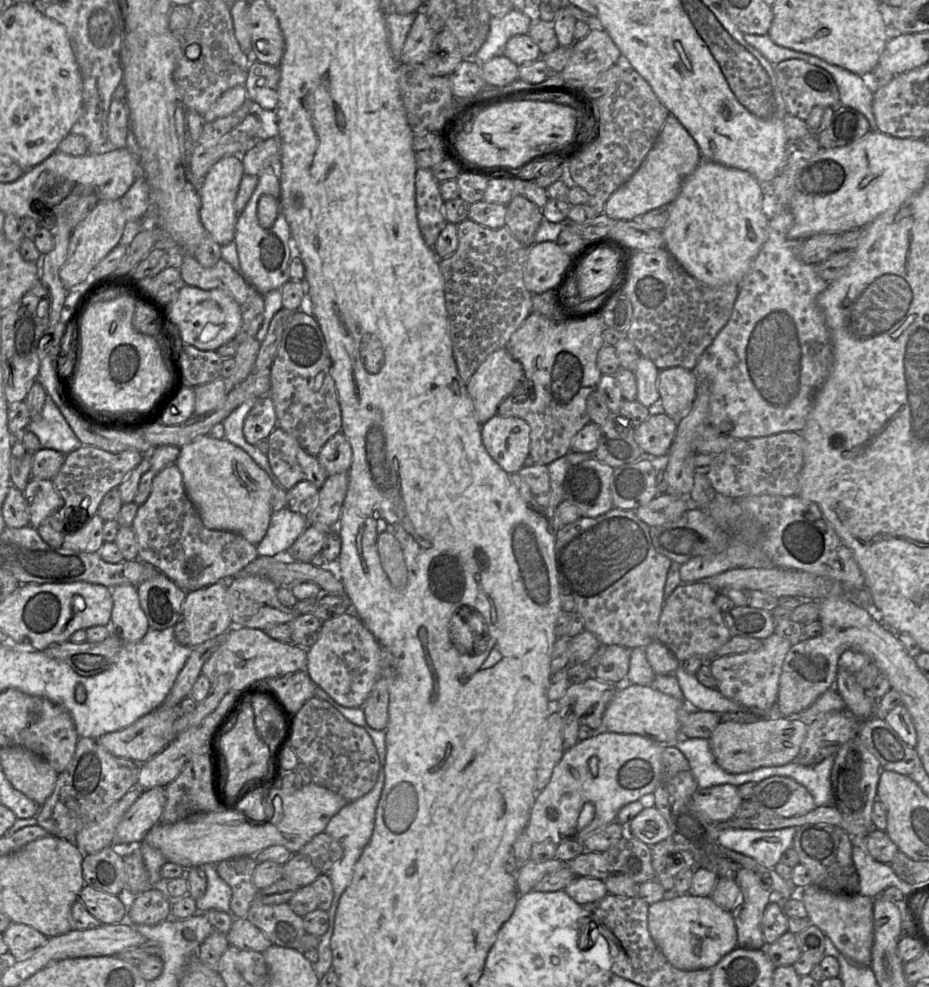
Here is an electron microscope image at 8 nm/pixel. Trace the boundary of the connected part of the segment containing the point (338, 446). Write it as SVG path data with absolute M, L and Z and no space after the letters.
M342 432L331 437L317 456L328 476L348 473L352 463L352 447Z

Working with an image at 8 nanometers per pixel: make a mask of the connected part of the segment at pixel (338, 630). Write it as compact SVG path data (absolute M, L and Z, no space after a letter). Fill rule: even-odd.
M354 612L322 623L317 641L307 649L306 672L339 705L361 707L380 675L379 643Z

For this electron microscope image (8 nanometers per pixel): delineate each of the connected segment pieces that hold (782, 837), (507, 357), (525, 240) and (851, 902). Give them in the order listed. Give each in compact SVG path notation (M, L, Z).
M797 827L776 830L724 829L717 842L728 849L757 861L762 866L774 869L782 854L792 847Z
M506 348L489 354L467 383L477 422L483 425L496 415L502 400L516 388L525 386L525 380L522 365Z
M518 191L507 204L505 226L523 245L534 244L534 235L543 221L542 209Z
M813 884L796 889L804 903L809 922L818 927L848 960L863 966L871 966L871 949L874 940L874 899L860 894L836 894Z

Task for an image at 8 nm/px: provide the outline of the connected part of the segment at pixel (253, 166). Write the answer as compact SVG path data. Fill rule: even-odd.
M278 136L259 141L254 147L241 156L244 174L260 176L265 169L273 166L280 177L281 141Z

